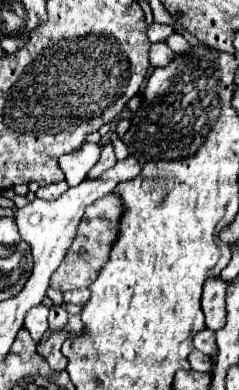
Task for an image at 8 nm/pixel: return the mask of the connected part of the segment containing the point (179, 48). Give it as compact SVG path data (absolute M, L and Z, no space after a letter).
M175 32L175 34L171 34L167 40L165 40L167 44L169 44L169 48L175 52L175 54L187 54L189 50L191 50L191 46L187 44L187 40L179 34L179 32Z

